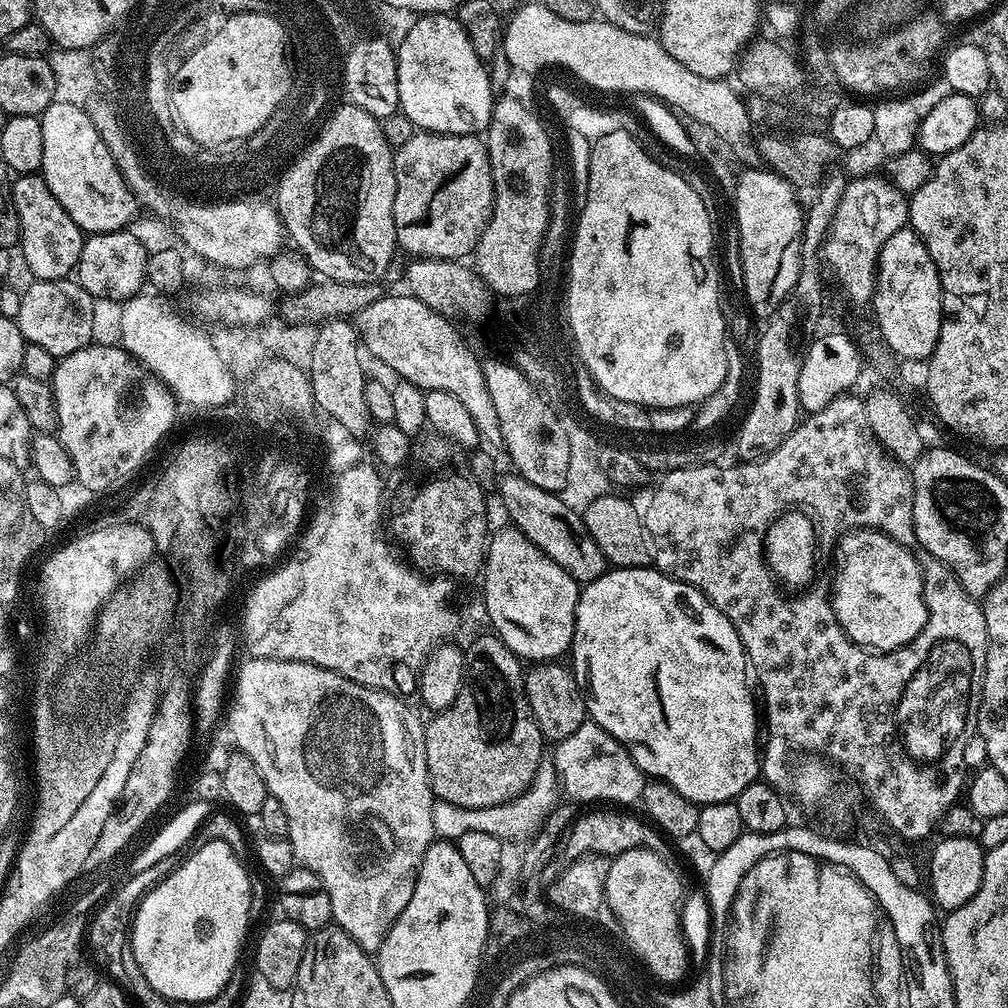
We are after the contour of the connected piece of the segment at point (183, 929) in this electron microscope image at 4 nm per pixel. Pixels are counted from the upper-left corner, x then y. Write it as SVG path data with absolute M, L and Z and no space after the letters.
M213 840L208 845L202 846L201 849L193 851L191 855L192 857L185 864L181 863L152 891L145 893L135 909L132 922L134 958L142 970L142 974L146 974L146 982L150 982L150 986L154 986L154 990L158 990L158 994L162 994L173 1002L214 998L214 994L218 994L222 990L222 986L226 986L226 982L230 982L230 978L237 975L236 963L240 960L240 947L244 944L244 935L248 932L248 915L252 912L252 880L248 877L247 870L240 865L242 864L241 857L232 852L231 846L226 841Z

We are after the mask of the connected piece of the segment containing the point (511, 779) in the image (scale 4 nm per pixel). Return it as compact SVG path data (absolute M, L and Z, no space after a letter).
M495 634L478 637L472 648L484 653L473 664L471 661L467 665L466 683L458 698L445 712L435 713L432 721L429 719L424 725L426 766L432 795L436 800L445 800L459 808L493 808L499 804L509 804L511 800L524 795L532 785L541 762L546 759L546 741L526 698L526 672L520 657L513 654Z

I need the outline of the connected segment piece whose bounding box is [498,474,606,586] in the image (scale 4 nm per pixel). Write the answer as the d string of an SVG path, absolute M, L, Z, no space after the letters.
M504 474L499 477L500 500L504 503L504 512L509 516L511 527L519 530L538 550L545 552L566 574L576 579L583 586L594 582L606 571L606 561L602 550L598 550L598 542L590 538L590 530L586 530L581 513L570 510L560 494L547 492L534 482L522 478L518 474Z

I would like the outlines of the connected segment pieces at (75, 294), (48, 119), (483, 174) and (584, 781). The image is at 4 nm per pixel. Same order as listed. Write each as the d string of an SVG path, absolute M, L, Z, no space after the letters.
M65 278L62 280L33 279L31 283L28 289L25 287L20 293L20 305L15 318L27 343L42 346L57 358L74 354L74 350L82 350L93 343L94 329L90 326L94 322L94 297L79 282L72 278Z
M53 100L39 116L42 126L42 166L46 186L62 202L66 214L85 234L119 232L138 216L136 197L111 157L106 143L83 107Z
M417 130L406 146L395 149L396 193L394 230L396 243L412 258L460 260L476 247L484 224L492 215L492 171L487 143L479 135L455 136L449 132Z
M585 719L584 724L578 726L578 730L574 730L574 734L570 734L570 738L559 741L555 748L556 778L563 795L565 792L569 796L569 801L575 802L577 805L588 804L584 806L632 806L628 804L635 805L639 801L646 783L644 773L640 771L640 767L634 762L634 758L630 758L627 750L609 732L602 730L602 726L594 723L592 719Z

